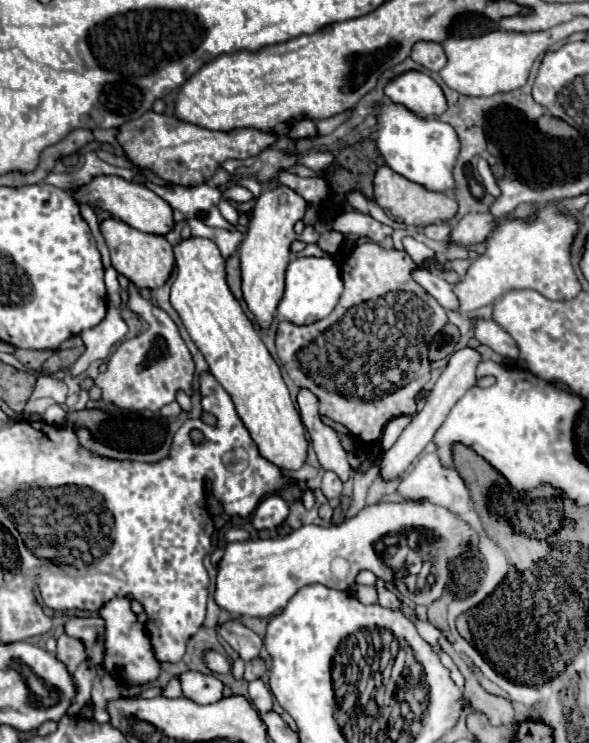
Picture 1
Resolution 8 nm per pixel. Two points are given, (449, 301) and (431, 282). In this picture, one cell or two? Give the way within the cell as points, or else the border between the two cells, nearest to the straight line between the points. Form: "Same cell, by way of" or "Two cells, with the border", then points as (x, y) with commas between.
Same cell, by way of (436, 293)

